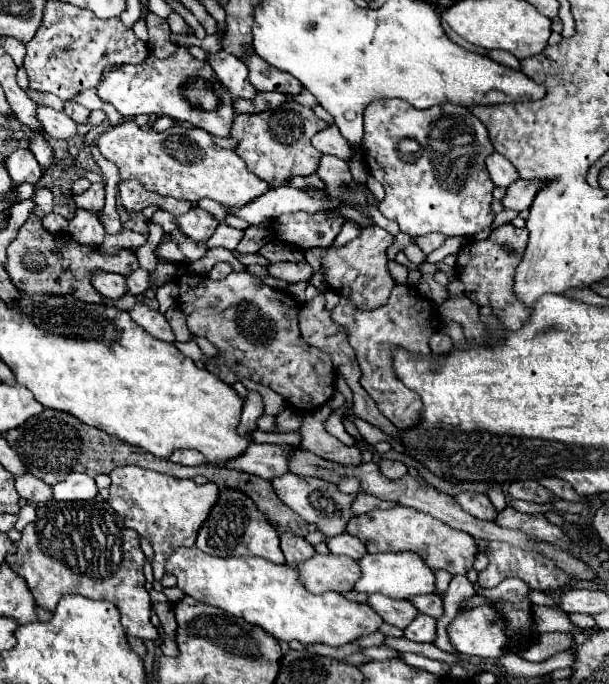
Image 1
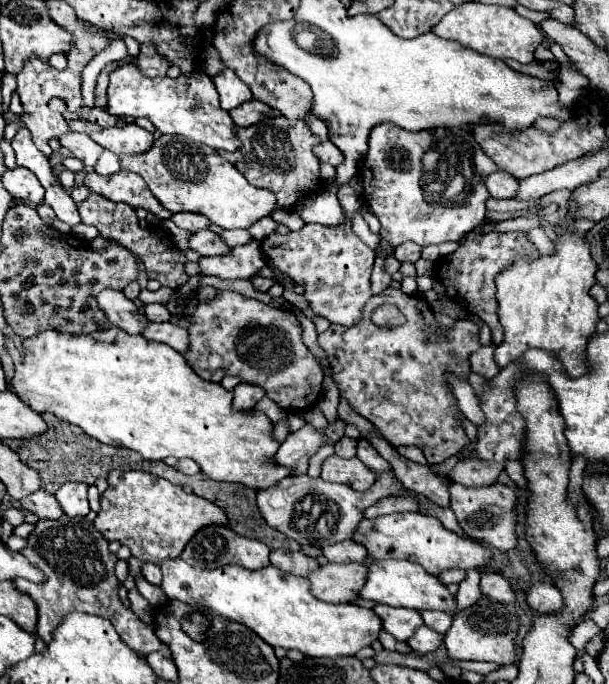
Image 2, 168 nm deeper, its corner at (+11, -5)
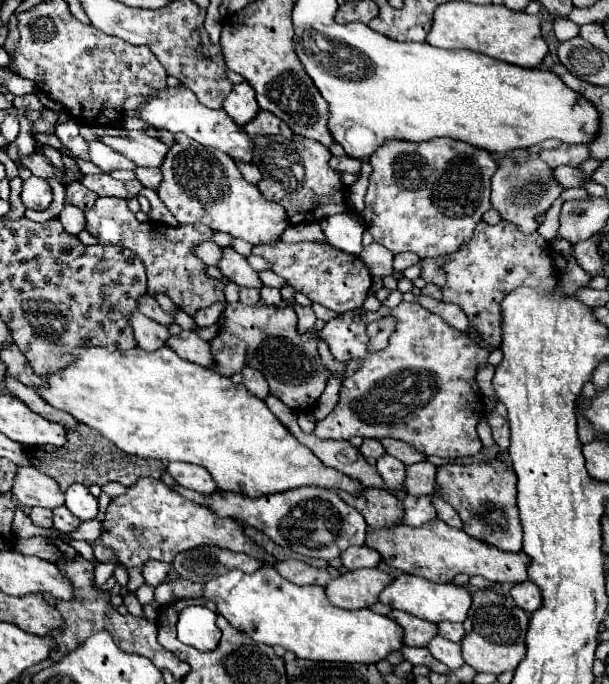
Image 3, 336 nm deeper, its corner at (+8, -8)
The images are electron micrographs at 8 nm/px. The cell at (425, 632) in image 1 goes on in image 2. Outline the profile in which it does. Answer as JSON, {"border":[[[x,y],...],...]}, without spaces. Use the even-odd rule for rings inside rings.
{"border":[[[420,626],[414,634],[412,634],[412,638],[408,640],[408,644],[410,644],[410,648],[414,650],[414,652],[418,652],[418,654],[428,654],[428,652],[436,652],[438,648],[442,648],[442,636],[438,634],[438,632],[434,632],[434,630],[430,630],[428,626]]]}

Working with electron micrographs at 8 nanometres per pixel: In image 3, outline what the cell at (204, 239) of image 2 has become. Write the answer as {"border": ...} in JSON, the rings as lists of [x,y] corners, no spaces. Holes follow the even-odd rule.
{"border":[[[223,247],[221,251],[223,253],[217,267],[225,277],[233,279],[239,287],[263,287],[257,277],[257,271],[251,269],[243,255],[239,255],[233,247]]]}

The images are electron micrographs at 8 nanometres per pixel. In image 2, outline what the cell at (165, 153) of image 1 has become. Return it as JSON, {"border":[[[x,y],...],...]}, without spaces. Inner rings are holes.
{"border":[[[160,136],[154,146],[138,156],[120,156],[124,170],[136,172],[144,178],[150,192],[160,200],[160,204],[176,212],[194,212],[206,216],[212,224],[222,230],[230,228],[250,228],[264,216],[276,210],[276,196],[268,190],[252,186],[234,164],[226,162],[218,150],[204,144],[196,144],[184,136]]]}

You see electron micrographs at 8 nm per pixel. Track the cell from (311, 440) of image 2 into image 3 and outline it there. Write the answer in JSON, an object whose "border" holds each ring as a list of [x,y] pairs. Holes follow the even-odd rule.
{"border":[[[401,301],[397,307],[381,305],[377,311],[367,311],[363,307],[347,311],[327,321],[325,327],[319,331],[319,337],[327,341],[329,351],[337,361],[347,363],[355,359],[355,361],[361,361],[361,367],[351,377],[343,379],[339,403],[327,415],[327,419],[317,421],[317,427],[313,431],[317,439],[349,439],[353,435],[373,437],[373,439],[391,437],[391,439],[409,443],[411,447],[415,447],[425,455],[437,455],[445,459],[471,457],[479,453],[483,445],[475,427],[481,417],[477,411],[483,411],[483,395],[477,387],[475,373],[477,373],[477,367],[487,363],[489,351],[479,347],[467,333],[453,329],[439,315],[427,311],[419,303]],[[385,315],[397,317],[395,333],[391,335],[389,345],[385,349],[371,351],[369,345],[365,345],[365,325]]]}

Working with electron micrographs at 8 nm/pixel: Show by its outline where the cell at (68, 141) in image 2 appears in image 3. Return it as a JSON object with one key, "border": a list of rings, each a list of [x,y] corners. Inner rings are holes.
{"border":[[[87,141],[87,145],[89,145],[89,161],[99,169],[103,169],[105,173],[115,169],[135,169],[133,161],[127,161],[127,157],[123,157],[121,153],[115,153],[101,141]]]}

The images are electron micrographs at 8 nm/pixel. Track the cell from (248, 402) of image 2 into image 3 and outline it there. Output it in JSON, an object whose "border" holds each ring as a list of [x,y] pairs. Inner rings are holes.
{"border":[[[243,369],[243,385],[247,387],[247,391],[257,397],[257,399],[267,399],[267,393],[269,393],[269,385],[265,381],[265,377],[255,371],[255,369]]]}

